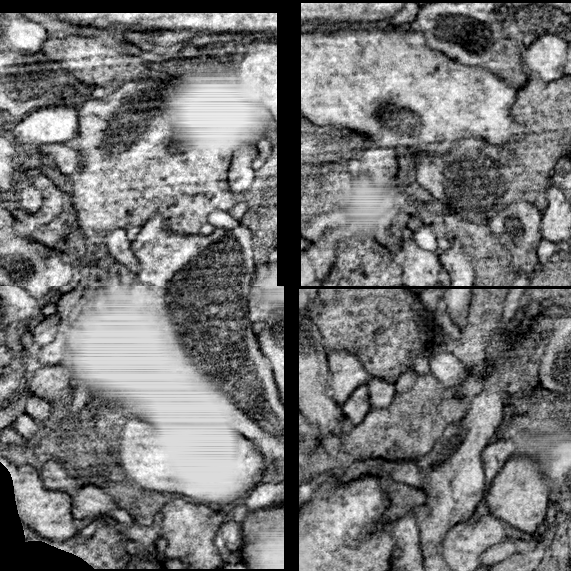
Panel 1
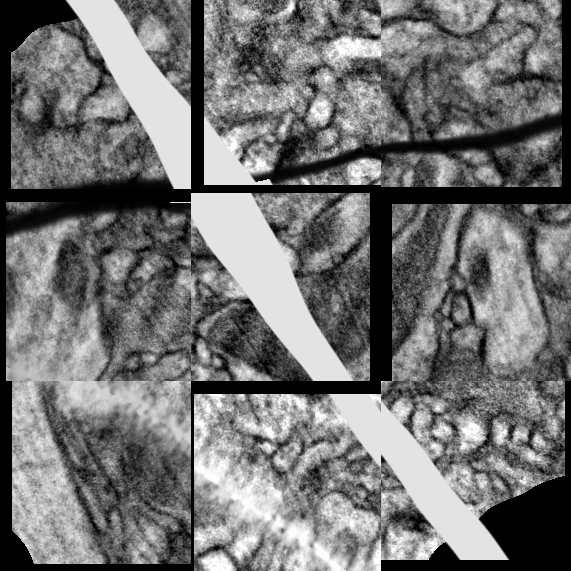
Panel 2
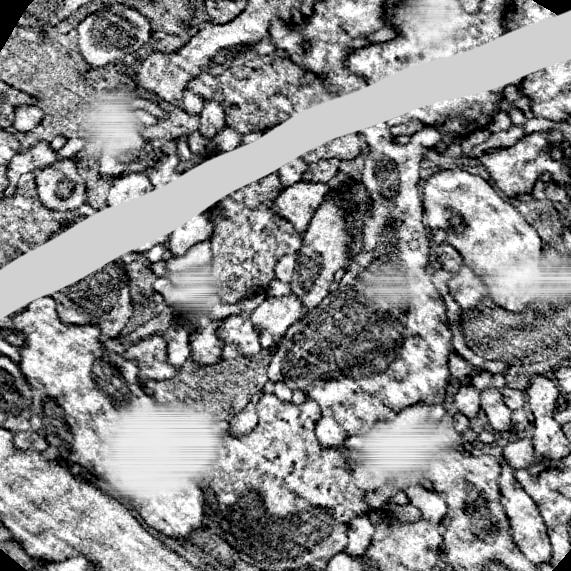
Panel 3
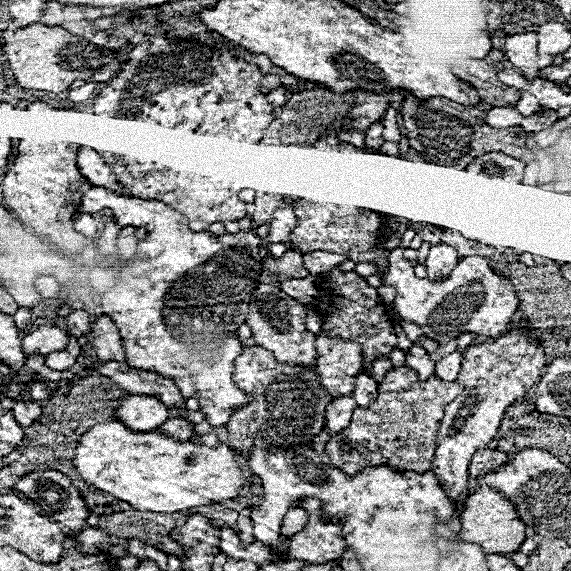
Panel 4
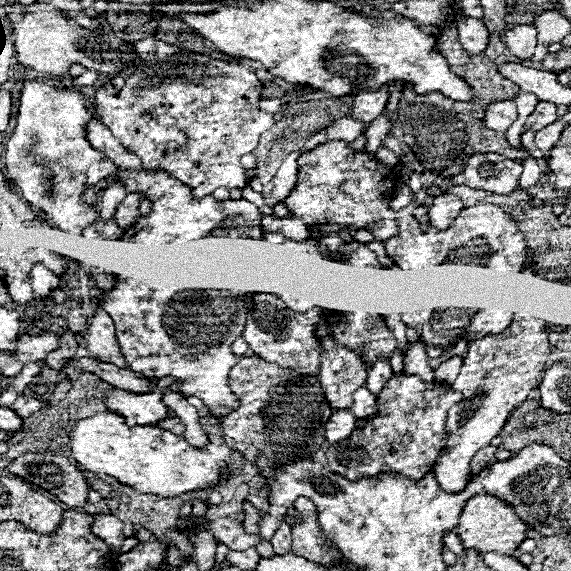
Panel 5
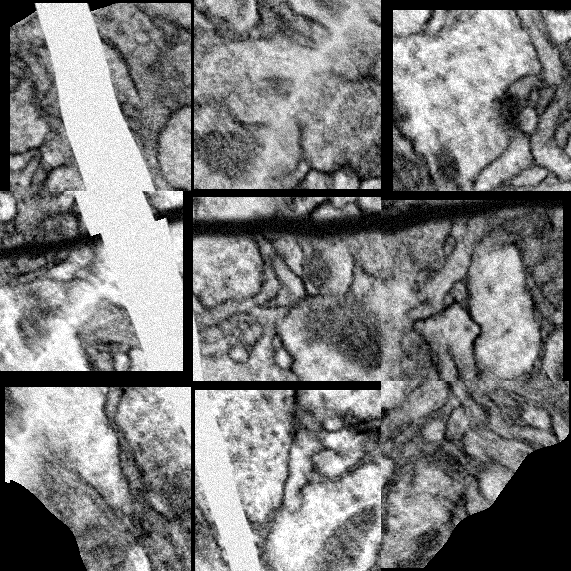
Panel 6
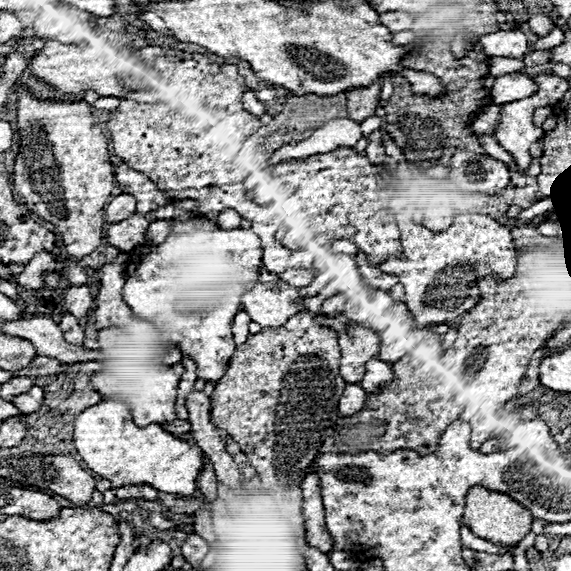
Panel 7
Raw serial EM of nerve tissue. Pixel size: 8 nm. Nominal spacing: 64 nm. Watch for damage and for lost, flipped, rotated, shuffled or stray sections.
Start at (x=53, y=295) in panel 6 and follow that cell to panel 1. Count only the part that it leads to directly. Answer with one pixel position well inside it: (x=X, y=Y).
(x=379, y=164)

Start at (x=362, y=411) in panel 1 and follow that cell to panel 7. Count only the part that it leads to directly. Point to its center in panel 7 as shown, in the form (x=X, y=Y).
(x=354, y=398)

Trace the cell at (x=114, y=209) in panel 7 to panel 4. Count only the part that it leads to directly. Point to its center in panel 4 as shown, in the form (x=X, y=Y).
(x=107, y=242)

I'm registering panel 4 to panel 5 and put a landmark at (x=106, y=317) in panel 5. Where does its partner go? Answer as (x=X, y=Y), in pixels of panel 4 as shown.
(x=106, y=312)

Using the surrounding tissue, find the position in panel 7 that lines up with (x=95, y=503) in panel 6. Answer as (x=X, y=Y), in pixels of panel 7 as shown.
(x=181, y=0)

